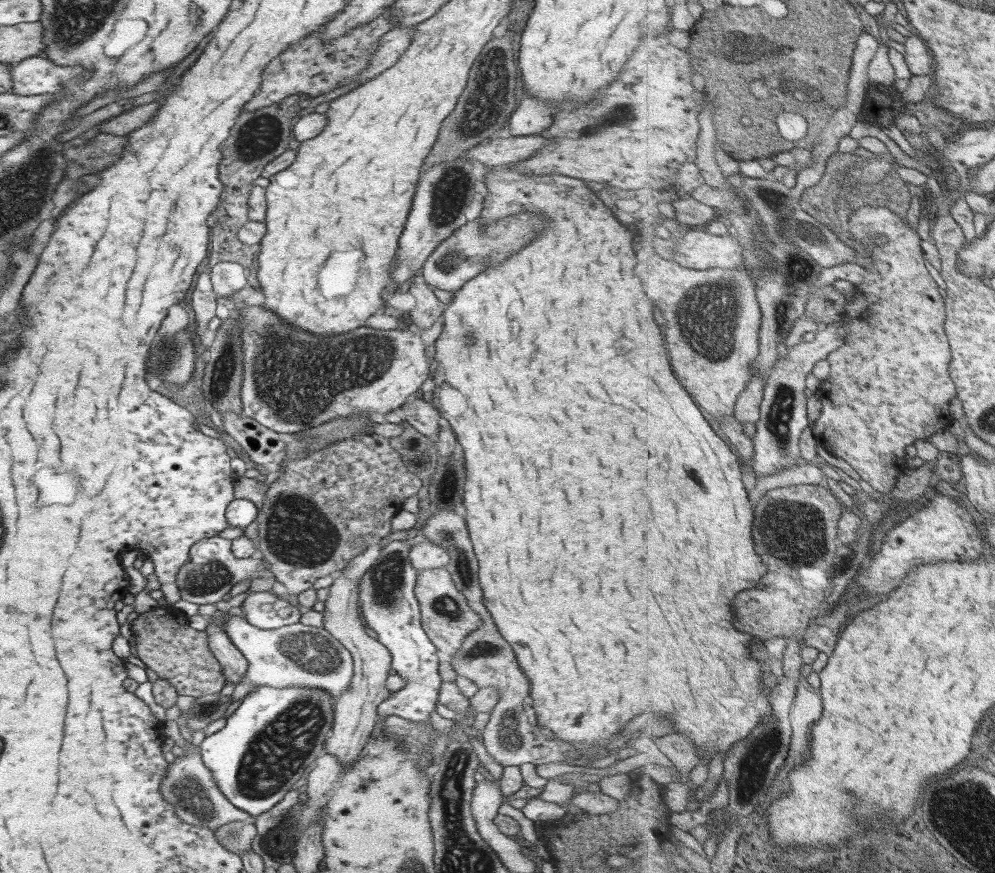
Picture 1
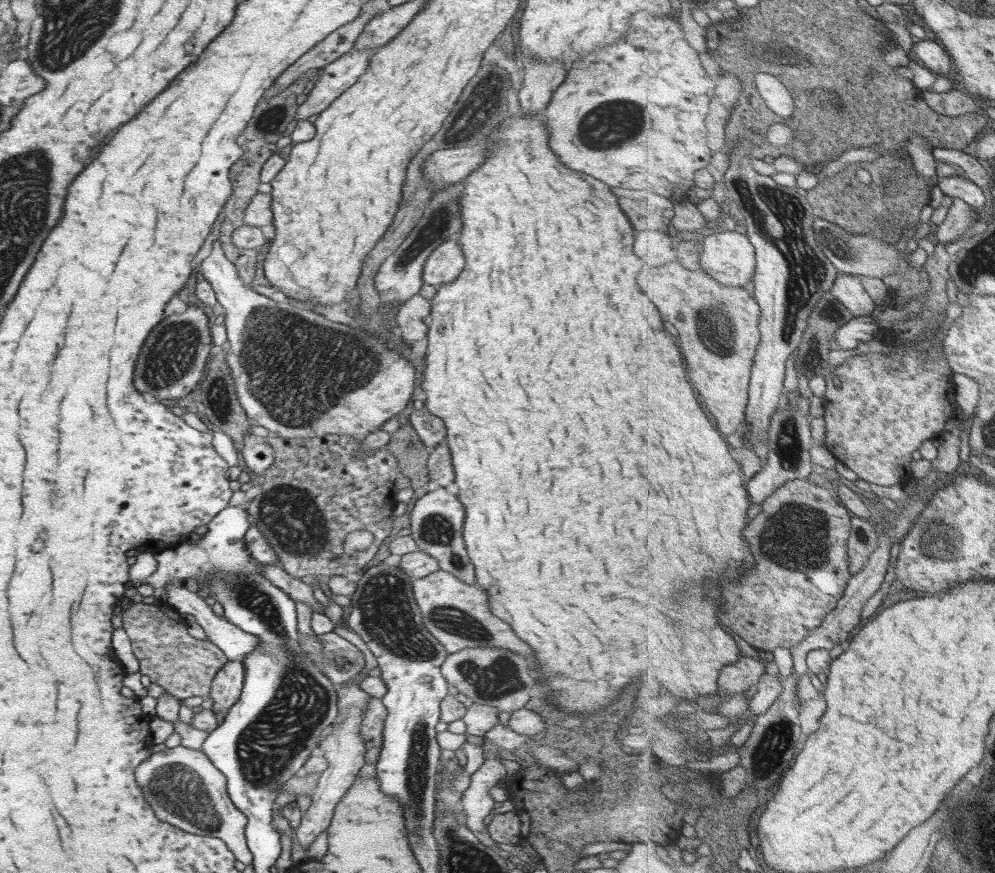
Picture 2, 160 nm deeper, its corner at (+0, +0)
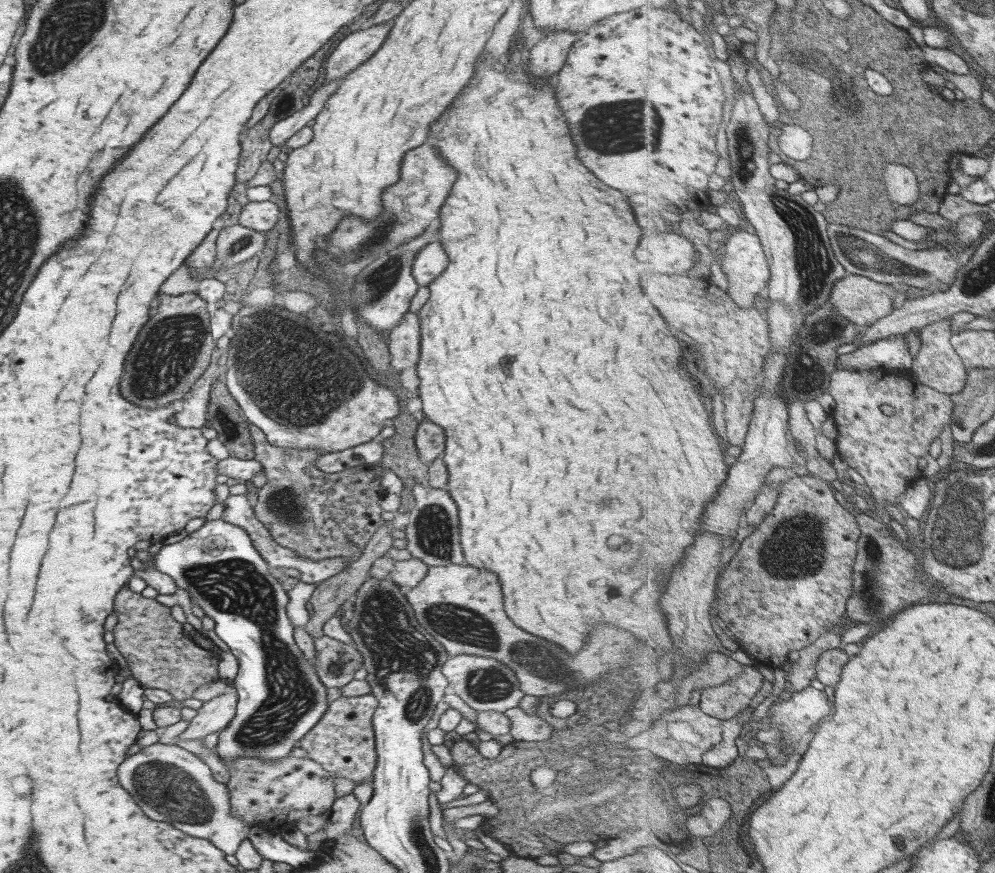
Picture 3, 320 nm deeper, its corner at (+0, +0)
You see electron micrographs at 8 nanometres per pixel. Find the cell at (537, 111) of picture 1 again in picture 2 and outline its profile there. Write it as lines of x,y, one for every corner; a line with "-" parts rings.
531,60
524,68
523,87
519,90
521,112
537,112
545,108
551,94
563,80
563,70
555,68
559,62
537,62

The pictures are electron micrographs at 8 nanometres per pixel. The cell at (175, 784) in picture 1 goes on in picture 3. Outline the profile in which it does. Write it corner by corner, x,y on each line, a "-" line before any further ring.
157,742
141,748
136,754
131,754
119,764
117,779
146,818
153,822
165,822
189,836
208,840
224,854
233,855
239,843
248,834
247,826
241,821
241,817
231,812
227,784
215,782
209,768
197,756
174,744

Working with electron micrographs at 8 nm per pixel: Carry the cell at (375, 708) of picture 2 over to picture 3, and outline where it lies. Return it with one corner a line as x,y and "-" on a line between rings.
371,694
343,696
328,702
321,718
300,738
298,744
307,757
317,762
327,773
351,780
354,784
371,779
377,763
372,716
377,706

